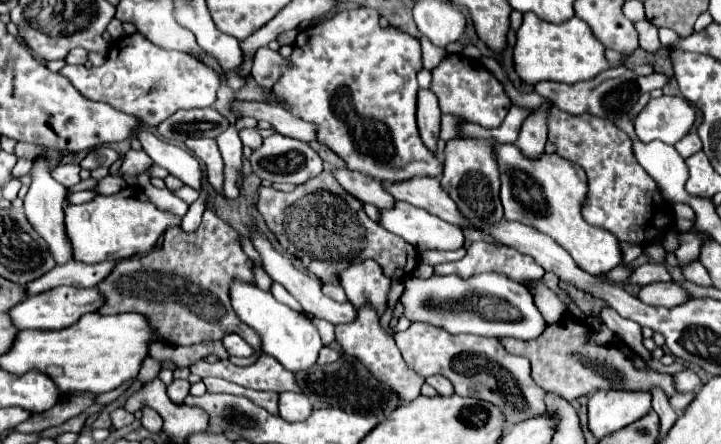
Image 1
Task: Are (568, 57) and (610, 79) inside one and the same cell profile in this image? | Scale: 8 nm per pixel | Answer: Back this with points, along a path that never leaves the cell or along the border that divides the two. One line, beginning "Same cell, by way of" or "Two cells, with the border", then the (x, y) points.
Two cells, with the border (532, 87), (542, 81), (576, 84), (577, 82), (592, 80), (597, 74), (608, 70), (611, 66)

